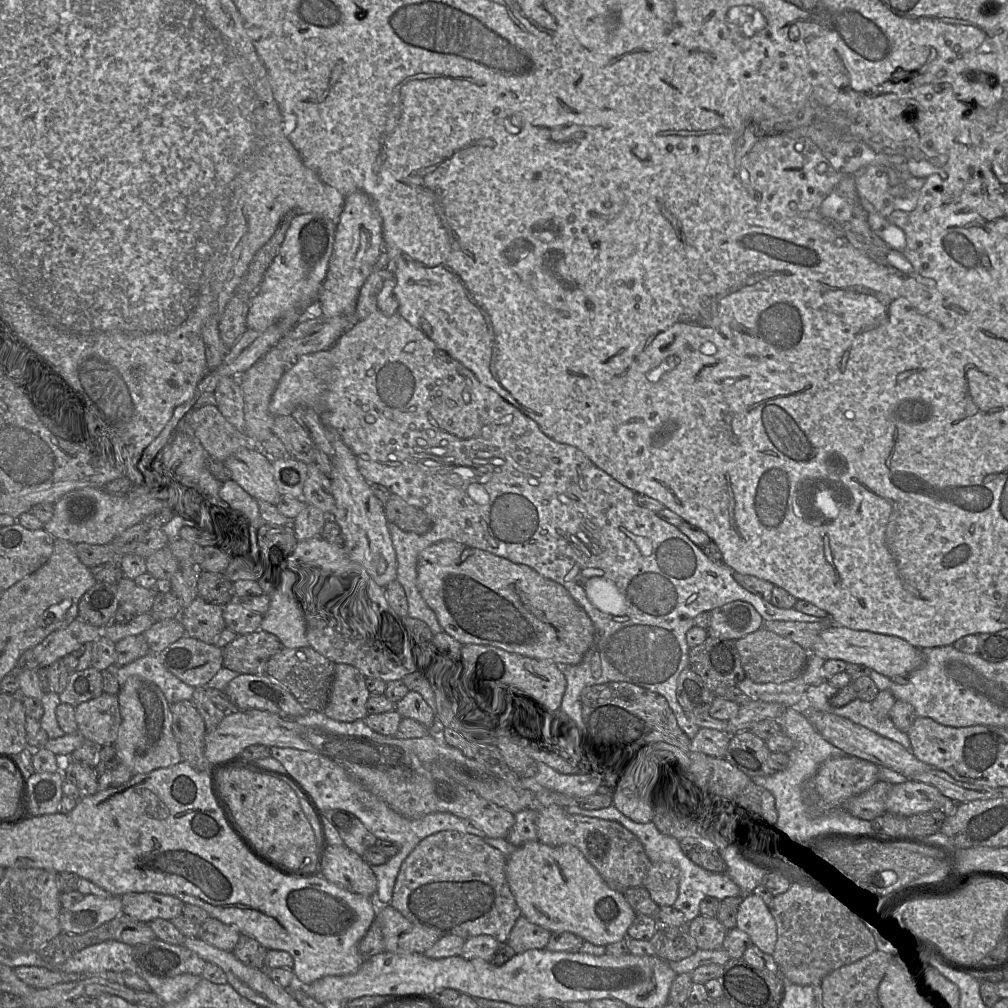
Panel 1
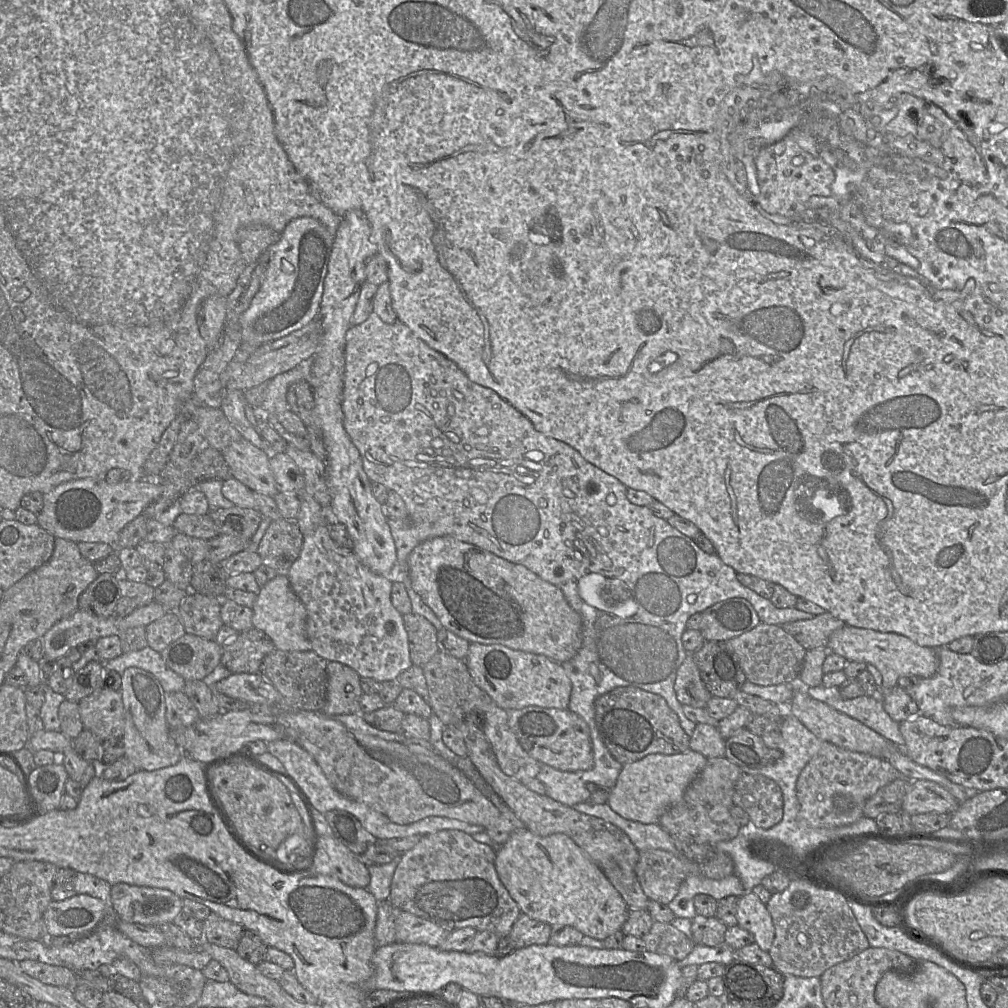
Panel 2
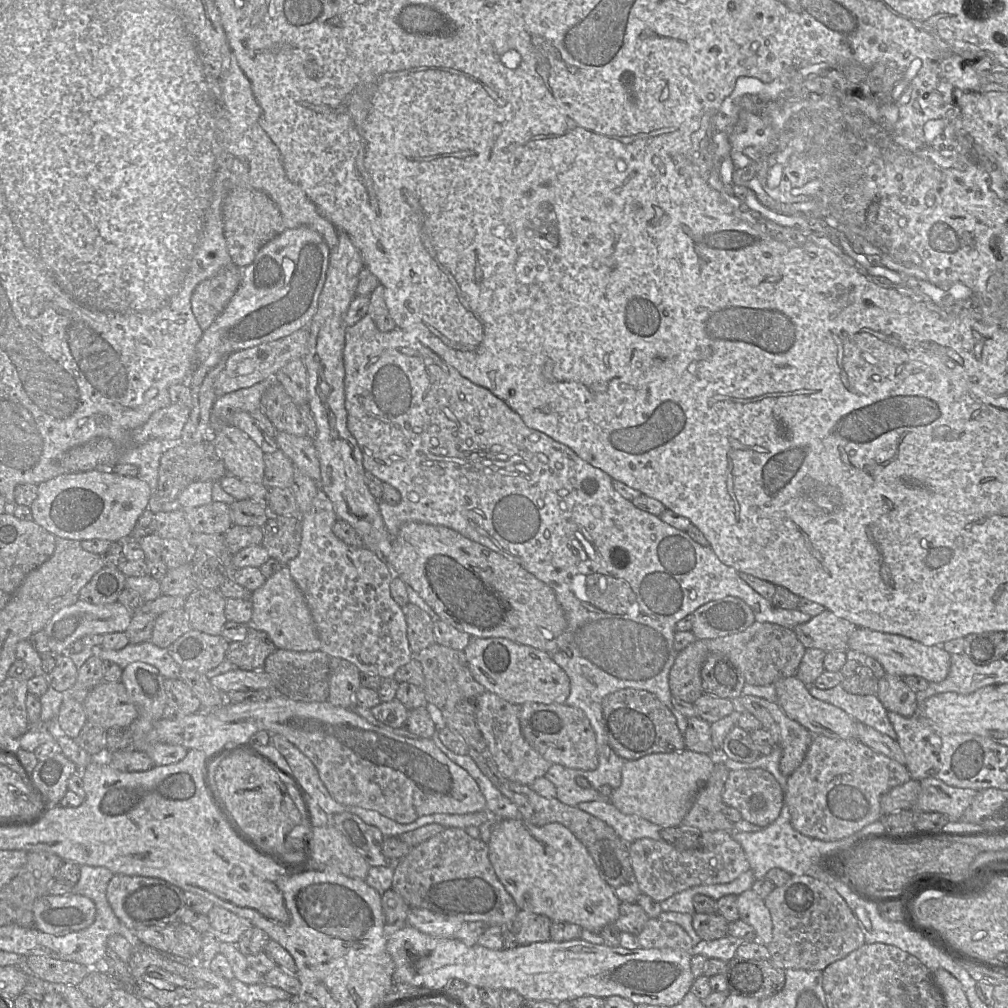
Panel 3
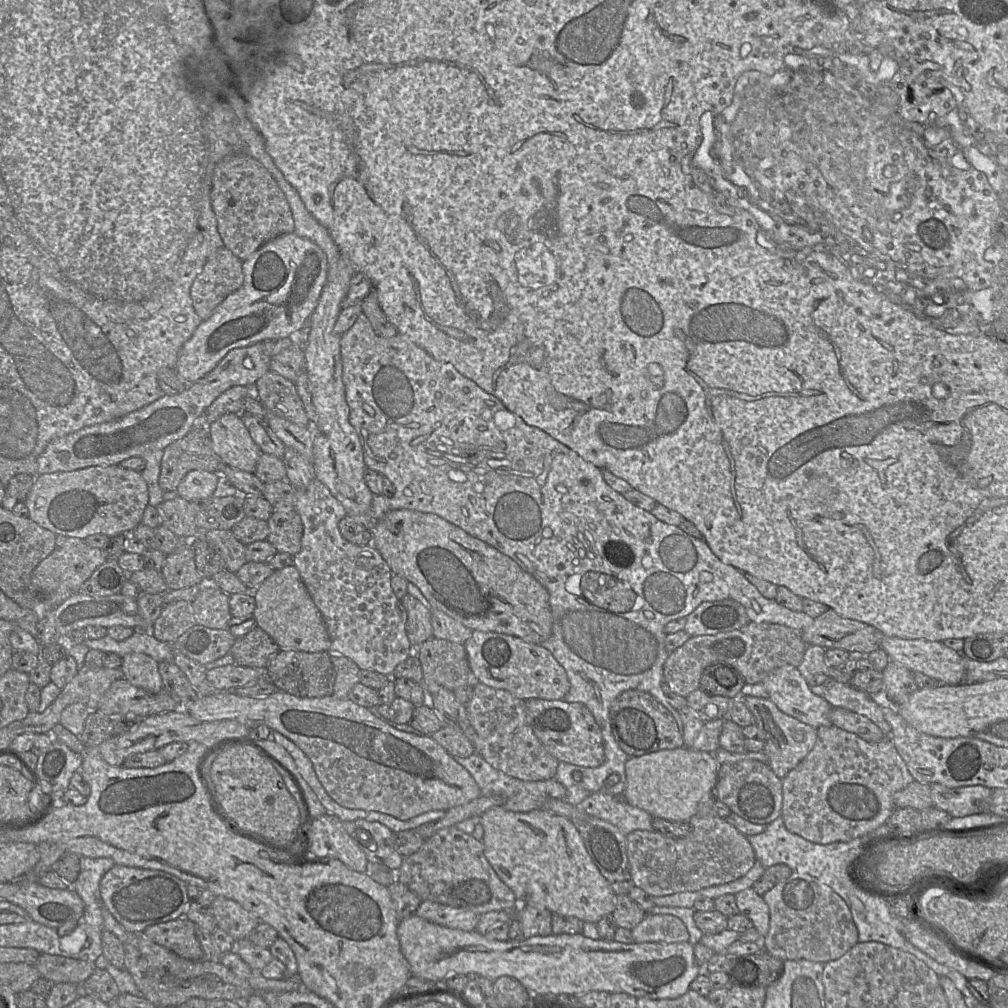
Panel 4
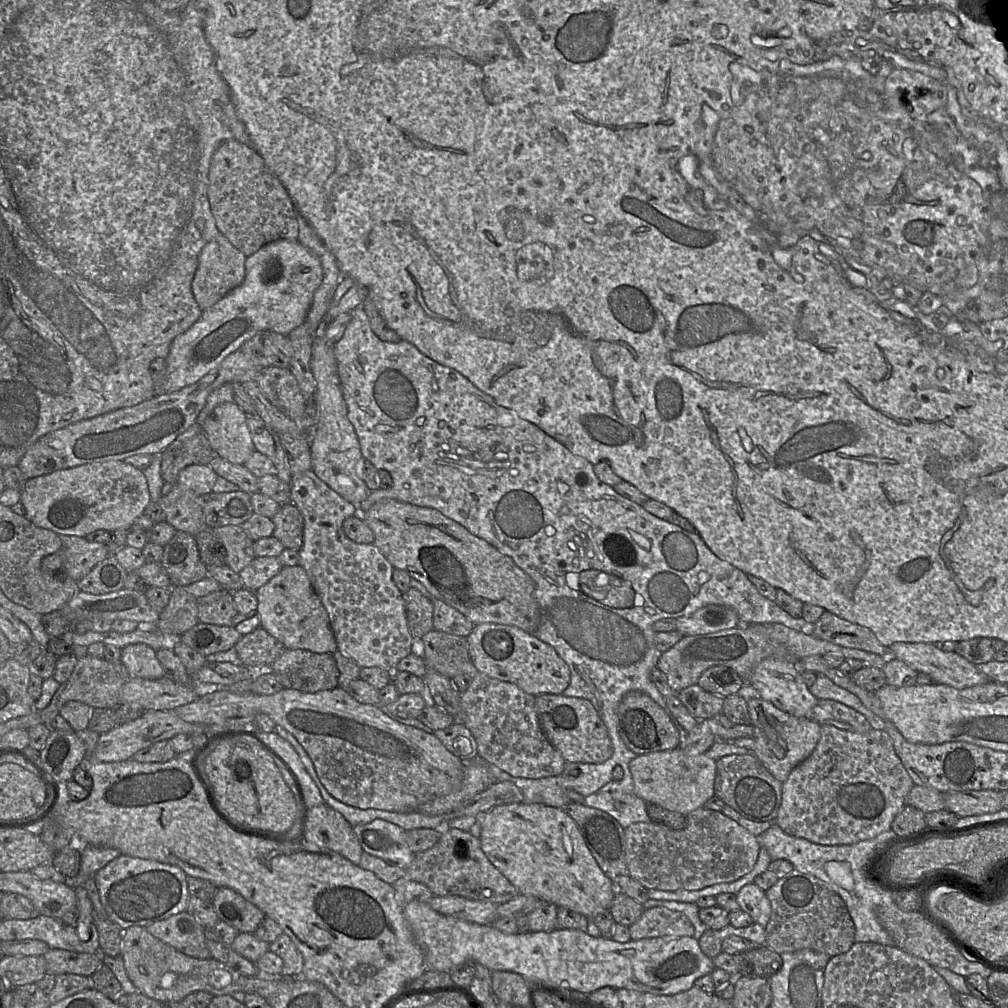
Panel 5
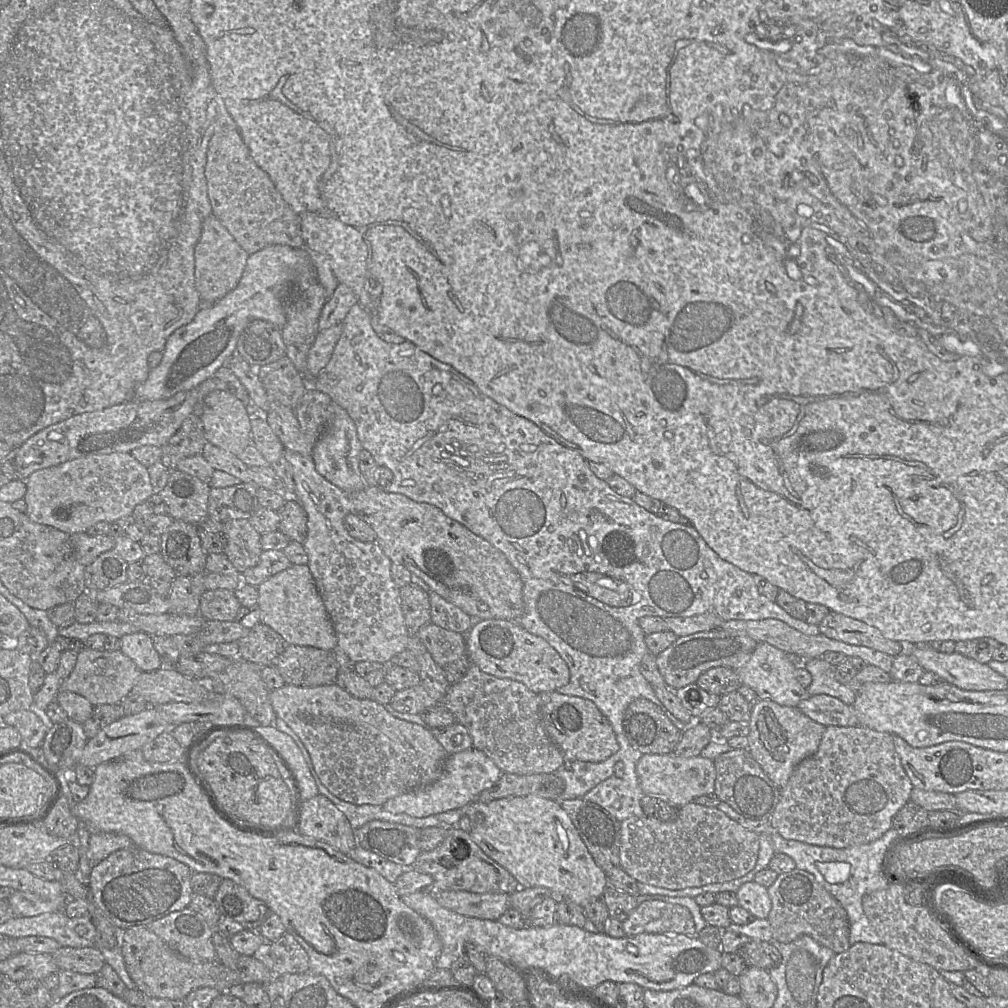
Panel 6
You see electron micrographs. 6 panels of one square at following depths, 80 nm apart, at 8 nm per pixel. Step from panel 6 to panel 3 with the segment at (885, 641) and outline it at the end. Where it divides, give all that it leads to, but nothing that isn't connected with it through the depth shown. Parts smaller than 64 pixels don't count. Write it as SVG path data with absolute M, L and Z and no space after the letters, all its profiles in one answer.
M825 609L808 622L795 626L793 631L806 649L816 648L826 653L830 651L846 652L849 637L857 627L850 621Z

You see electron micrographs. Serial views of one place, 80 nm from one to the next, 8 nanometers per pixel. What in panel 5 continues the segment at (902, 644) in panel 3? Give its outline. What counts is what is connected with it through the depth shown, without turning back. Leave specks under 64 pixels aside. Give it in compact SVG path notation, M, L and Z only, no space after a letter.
M895 642L888 648L891 657L903 661L917 672L930 675L939 684L964 689L990 681L975 664L956 651L943 651L934 643Z

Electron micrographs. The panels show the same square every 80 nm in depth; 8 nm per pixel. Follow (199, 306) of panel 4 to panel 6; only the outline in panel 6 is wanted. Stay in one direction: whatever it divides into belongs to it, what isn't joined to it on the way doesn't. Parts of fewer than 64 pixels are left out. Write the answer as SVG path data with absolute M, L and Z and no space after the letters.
M211 214L202 225L194 250L195 287L203 305L211 305L232 291L239 283L249 254L235 241L220 221Z

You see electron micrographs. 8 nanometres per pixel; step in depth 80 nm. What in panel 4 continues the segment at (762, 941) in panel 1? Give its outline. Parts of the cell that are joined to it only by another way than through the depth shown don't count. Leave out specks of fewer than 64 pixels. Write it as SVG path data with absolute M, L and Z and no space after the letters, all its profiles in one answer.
M750 887L735 894L735 898L739 912L753 922L762 938L765 937L770 927L770 910L763 896Z

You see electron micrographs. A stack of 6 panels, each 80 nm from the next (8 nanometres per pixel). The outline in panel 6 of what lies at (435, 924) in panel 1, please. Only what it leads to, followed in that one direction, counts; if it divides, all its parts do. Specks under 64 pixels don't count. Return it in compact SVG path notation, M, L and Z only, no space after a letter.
M447 827L447 836L439 846L432 851L421 852L411 867L404 868L431 875L435 883L435 893L463 890L474 893L511 894L519 888L511 873L487 856L469 833L454 827Z

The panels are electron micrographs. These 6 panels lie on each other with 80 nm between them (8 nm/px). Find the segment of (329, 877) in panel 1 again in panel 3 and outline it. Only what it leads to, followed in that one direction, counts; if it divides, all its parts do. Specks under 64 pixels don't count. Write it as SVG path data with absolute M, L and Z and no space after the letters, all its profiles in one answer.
M331 824L314 827L308 851L309 868L337 868L350 878L366 880L369 864Z

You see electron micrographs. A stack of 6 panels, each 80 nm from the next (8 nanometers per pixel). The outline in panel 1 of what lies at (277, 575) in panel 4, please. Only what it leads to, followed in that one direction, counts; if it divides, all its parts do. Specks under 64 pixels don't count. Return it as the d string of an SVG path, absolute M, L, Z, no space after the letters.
M289 584L271 585L266 596L269 608L262 616L260 630L275 635L284 648L308 647L300 607Z

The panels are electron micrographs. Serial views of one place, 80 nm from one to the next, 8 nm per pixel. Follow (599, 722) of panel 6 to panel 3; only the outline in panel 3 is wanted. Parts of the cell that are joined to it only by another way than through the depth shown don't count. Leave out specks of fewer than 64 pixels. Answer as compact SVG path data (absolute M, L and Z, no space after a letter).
M527 702L520 707L519 720L526 741L550 763L591 771L598 767L595 732L582 710L567 704Z

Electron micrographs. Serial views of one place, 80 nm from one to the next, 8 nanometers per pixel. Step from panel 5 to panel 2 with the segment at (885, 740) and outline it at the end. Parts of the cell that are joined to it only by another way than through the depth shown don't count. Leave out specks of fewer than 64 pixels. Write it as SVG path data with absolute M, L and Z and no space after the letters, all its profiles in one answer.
M822 742L820 750L803 768L796 782L800 817L813 828L853 824L864 816L865 802L878 789L901 777L900 772L886 759Z

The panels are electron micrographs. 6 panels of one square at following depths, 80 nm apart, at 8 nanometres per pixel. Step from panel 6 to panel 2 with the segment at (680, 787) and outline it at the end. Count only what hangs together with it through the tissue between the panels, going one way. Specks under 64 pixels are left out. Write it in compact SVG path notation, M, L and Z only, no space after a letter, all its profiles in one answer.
M688 749L679 754L649 754L623 765L607 804L621 817L643 824L658 824L662 814L676 804L687 787L706 765L707 758Z

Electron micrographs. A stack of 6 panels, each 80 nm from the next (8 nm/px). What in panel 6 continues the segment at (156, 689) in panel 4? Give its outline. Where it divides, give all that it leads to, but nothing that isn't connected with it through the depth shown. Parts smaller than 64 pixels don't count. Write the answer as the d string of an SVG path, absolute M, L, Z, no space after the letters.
M135 632L120 638L120 651L128 656L142 672L152 672L162 667L160 655L154 648L152 637Z

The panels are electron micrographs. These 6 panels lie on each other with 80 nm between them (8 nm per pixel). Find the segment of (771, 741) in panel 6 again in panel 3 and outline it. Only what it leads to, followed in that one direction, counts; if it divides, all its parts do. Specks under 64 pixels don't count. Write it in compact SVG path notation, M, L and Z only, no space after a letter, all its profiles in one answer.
M741 695L737 705L754 715L779 746L782 756L780 771L788 777L803 762L813 741L813 735L801 724L790 719L777 702L770 702L752 695Z

